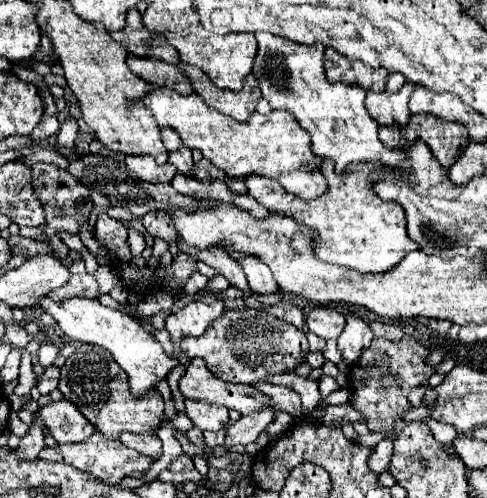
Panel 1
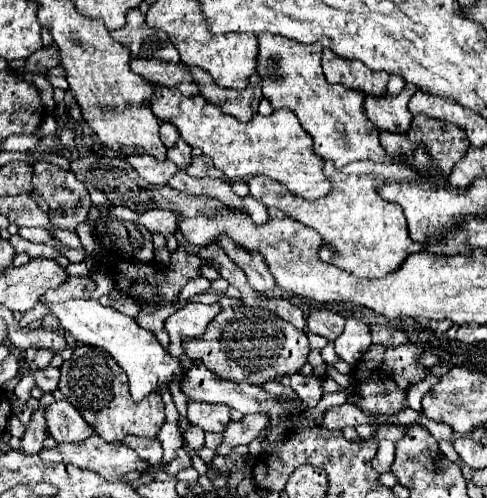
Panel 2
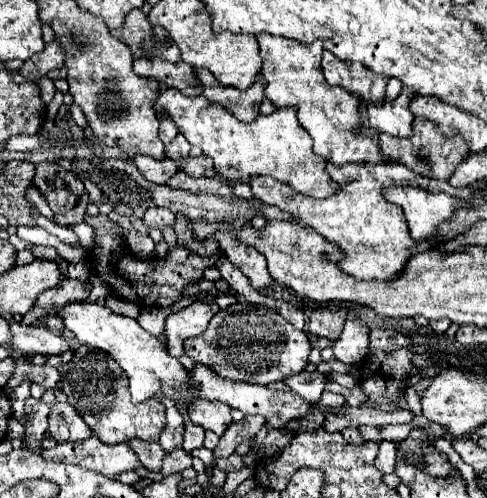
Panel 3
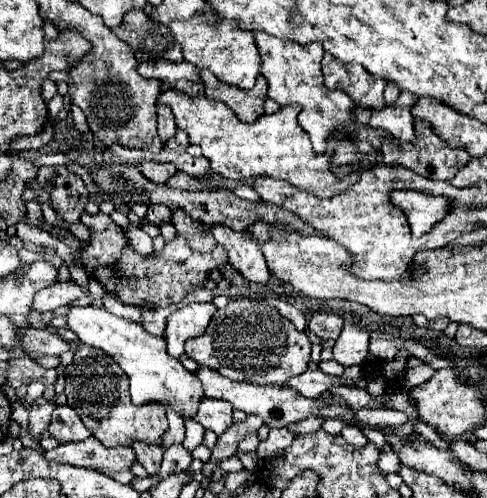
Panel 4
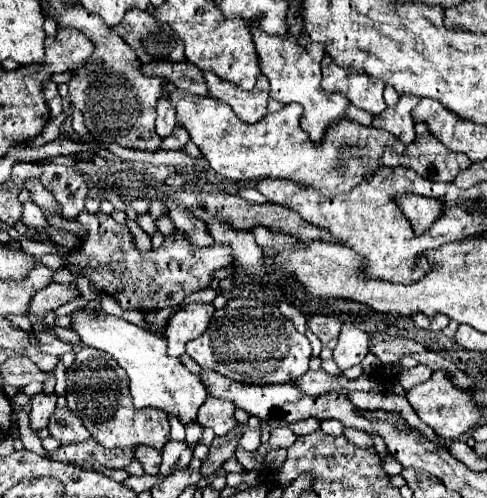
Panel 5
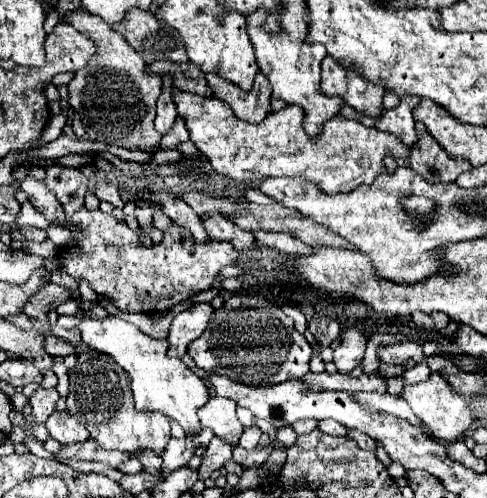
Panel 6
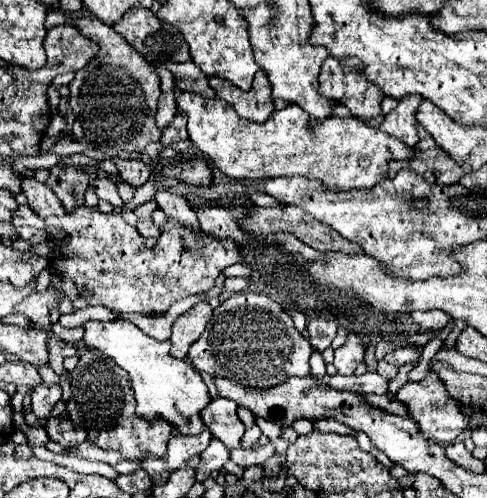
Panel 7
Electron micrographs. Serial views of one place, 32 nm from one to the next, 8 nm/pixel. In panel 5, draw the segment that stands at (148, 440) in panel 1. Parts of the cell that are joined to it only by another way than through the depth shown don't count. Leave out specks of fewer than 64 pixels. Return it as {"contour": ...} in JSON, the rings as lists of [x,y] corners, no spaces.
{"contour":[[[140,446],[140,448],[134,448],[134,454],[140,460],[140,464],[144,466],[146,474],[158,474],[158,468],[162,464],[162,452],[156,452],[156,448]]]}

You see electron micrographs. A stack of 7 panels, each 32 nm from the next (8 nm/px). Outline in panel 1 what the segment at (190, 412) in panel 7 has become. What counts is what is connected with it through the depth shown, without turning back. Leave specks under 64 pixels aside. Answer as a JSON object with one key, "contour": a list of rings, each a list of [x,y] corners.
{"contour":[[[40,296],[38,306],[56,320],[56,326],[64,336],[106,348],[114,356],[118,366],[128,374],[134,396],[142,396],[148,388],[156,386],[158,380],[162,380],[168,374],[168,370],[172,370],[178,364],[178,360],[166,356],[154,334],[148,334],[140,328],[134,316],[106,308],[96,298],[68,298],[62,302],[54,302],[48,296]]]}

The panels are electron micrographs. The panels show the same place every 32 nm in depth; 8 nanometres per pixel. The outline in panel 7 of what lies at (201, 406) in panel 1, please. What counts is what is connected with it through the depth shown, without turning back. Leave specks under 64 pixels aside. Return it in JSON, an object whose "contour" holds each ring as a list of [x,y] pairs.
{"contour":[[[214,398],[208,402],[208,408],[200,412],[204,426],[212,430],[212,434],[222,440],[230,450],[240,446],[240,438],[244,434],[244,424],[236,416],[236,404],[228,398]]]}

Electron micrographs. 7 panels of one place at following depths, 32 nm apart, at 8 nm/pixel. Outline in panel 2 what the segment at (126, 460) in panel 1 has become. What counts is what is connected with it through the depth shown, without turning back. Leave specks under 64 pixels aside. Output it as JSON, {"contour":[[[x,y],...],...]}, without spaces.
{"contour":[[[92,434],[90,438],[86,438],[80,444],[58,444],[56,448],[50,448],[50,450],[44,448],[38,456],[42,460],[48,460],[48,462],[66,462],[66,464],[74,464],[74,466],[84,468],[84,470],[92,470],[92,472],[96,472],[96,474],[104,476],[106,480],[112,480],[112,482],[122,480],[122,476],[132,472],[132,470],[138,470],[138,472],[148,470],[148,462],[144,462],[144,458],[140,458],[134,450],[130,450],[122,442],[120,444],[108,444],[106,440],[100,440],[100,436],[96,436],[96,434]]]}

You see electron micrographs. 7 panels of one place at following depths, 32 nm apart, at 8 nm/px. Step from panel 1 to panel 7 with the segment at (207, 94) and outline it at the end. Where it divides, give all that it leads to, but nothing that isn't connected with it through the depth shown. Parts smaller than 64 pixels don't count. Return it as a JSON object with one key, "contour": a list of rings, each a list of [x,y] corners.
{"contour":[[[260,70],[254,78],[254,86],[250,92],[244,92],[236,88],[232,82],[212,76],[208,78],[216,96],[226,100],[240,118],[254,120],[254,122],[264,122],[270,118],[274,112],[274,100],[272,100],[272,86],[266,78],[266,74]]]}

